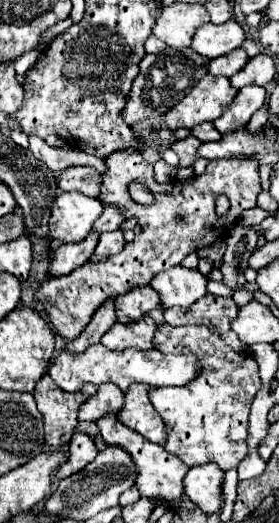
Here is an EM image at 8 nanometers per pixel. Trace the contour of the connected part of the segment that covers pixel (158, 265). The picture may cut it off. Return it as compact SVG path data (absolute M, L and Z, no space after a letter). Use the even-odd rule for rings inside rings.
M135 148L115 150L105 158L105 168L107 172L103 174L99 200L105 206L119 208L125 220L135 218L143 231L135 236L131 244L125 244L119 254L103 260L91 258L71 274L51 278L41 284L37 296L47 310L57 334L63 336L65 342L71 342L81 334L81 330L91 322L95 310L103 306L107 298L117 298L127 290L147 286L155 274L181 264L187 254L207 248L227 236L239 214L245 208L253 208L257 194L263 190L259 180L259 162L251 162L251 158L219 158L209 162L205 172L193 180L181 182L175 178L165 184L153 178L153 166L145 162ZM135 180L143 182L147 188L155 188L155 204L142 206L131 200L128 186ZM217 194L225 194L231 200L231 212L225 216L217 216L215 212ZM177 216L183 216L183 220L177 220Z

